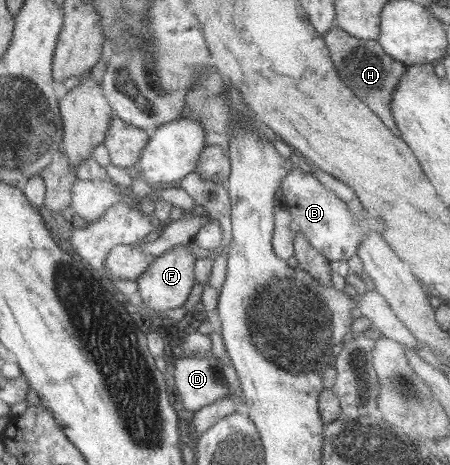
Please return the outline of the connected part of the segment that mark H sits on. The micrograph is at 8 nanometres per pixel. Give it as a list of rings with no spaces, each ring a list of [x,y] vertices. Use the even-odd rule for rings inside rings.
[[[336,26],[321,34],[322,40],[329,52],[338,76],[345,86],[358,98],[364,102],[368,109],[378,116],[378,119],[394,134],[400,136],[396,131],[392,111],[390,111],[390,98],[394,87],[400,82],[400,75],[406,70],[407,65],[390,58],[383,50],[376,39],[362,40],[350,36],[341,28]]]

